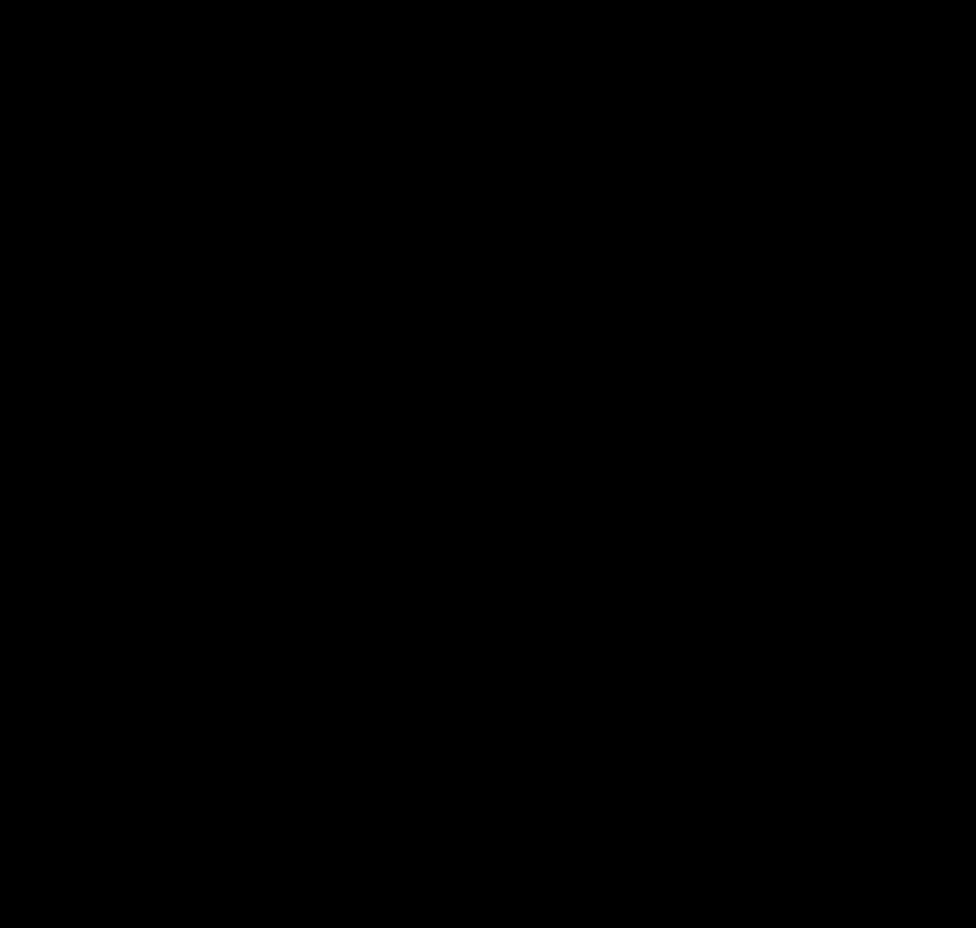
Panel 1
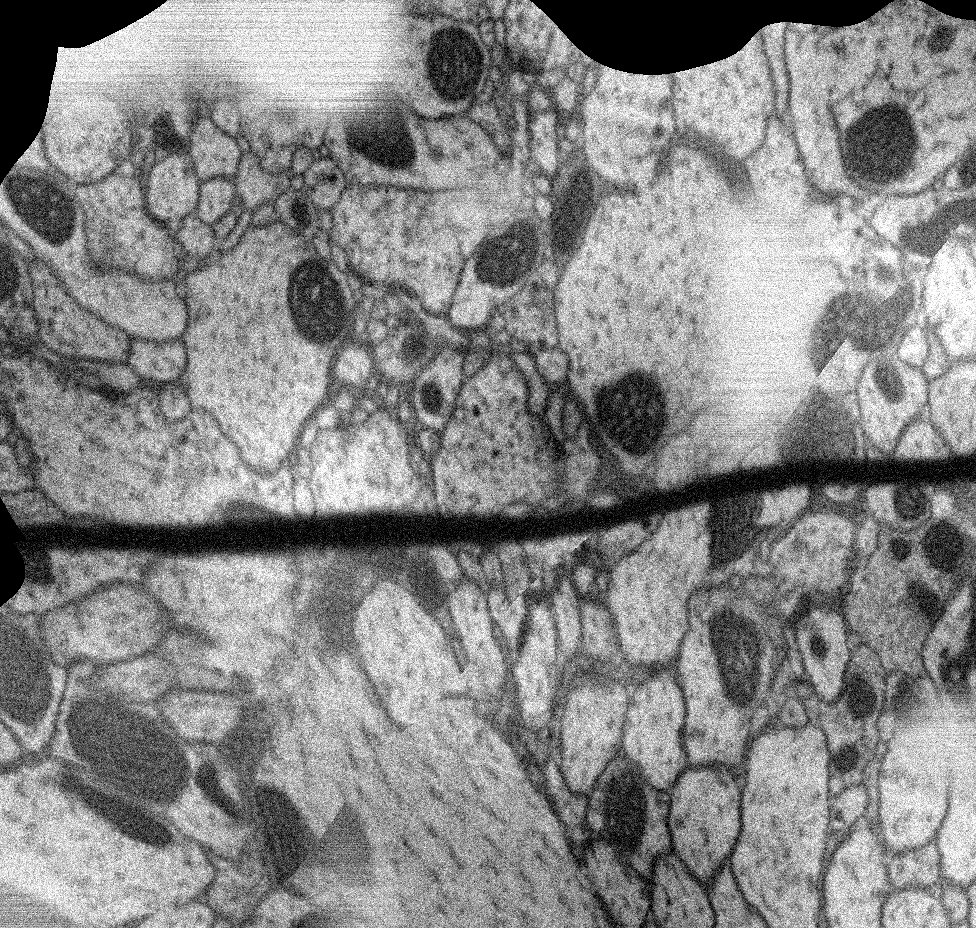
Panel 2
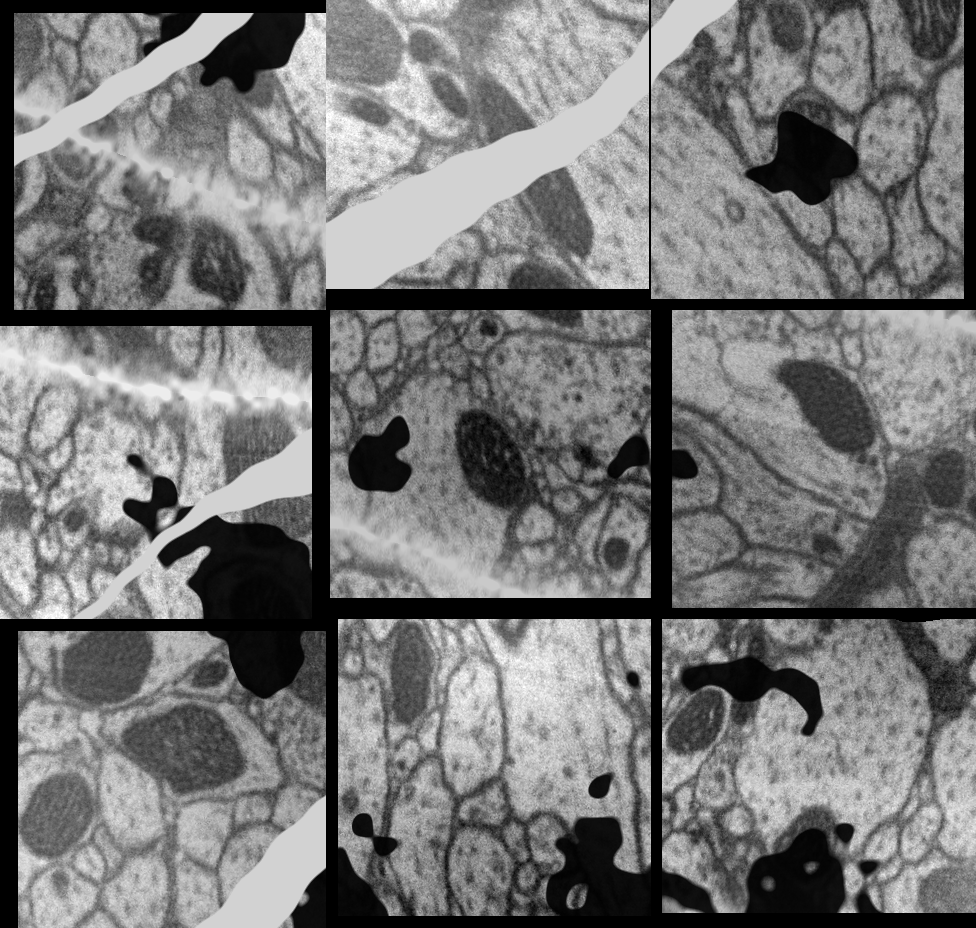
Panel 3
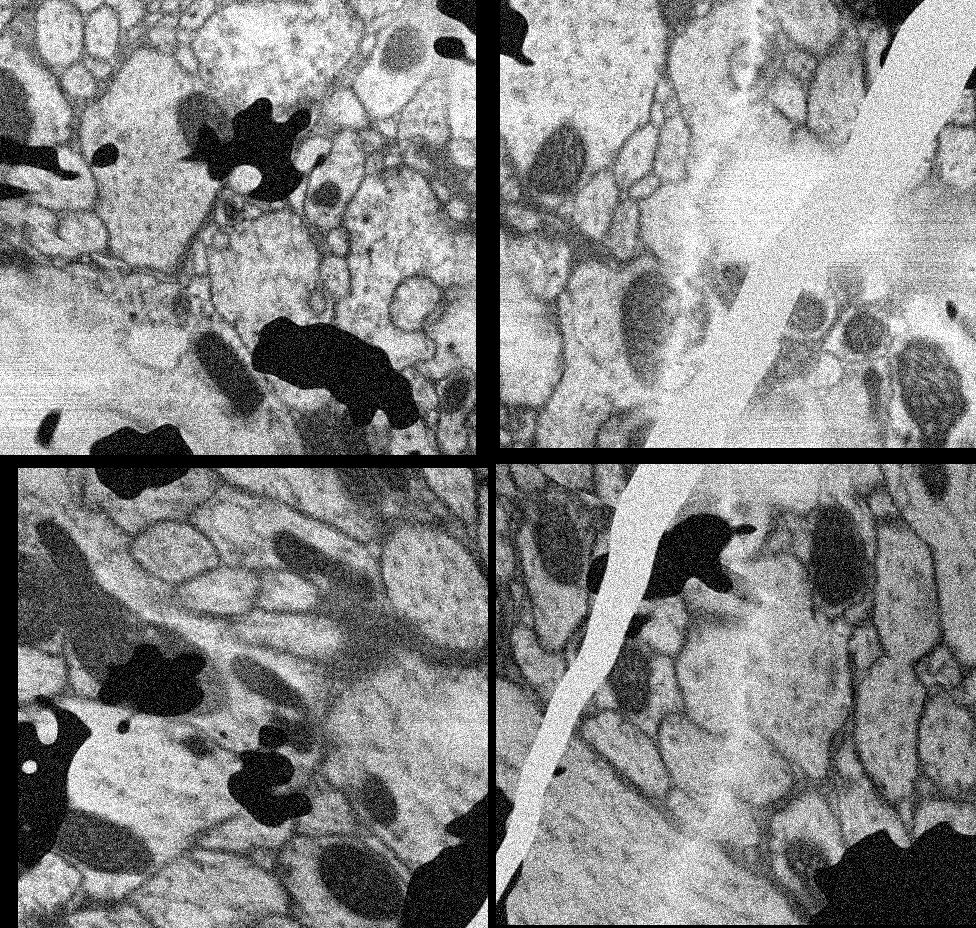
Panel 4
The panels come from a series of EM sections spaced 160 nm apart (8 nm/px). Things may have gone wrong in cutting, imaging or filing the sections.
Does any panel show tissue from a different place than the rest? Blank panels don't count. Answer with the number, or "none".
none

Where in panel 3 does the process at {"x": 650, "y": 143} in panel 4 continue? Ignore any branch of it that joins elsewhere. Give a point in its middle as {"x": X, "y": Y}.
{"x": 883, "y": 845}

